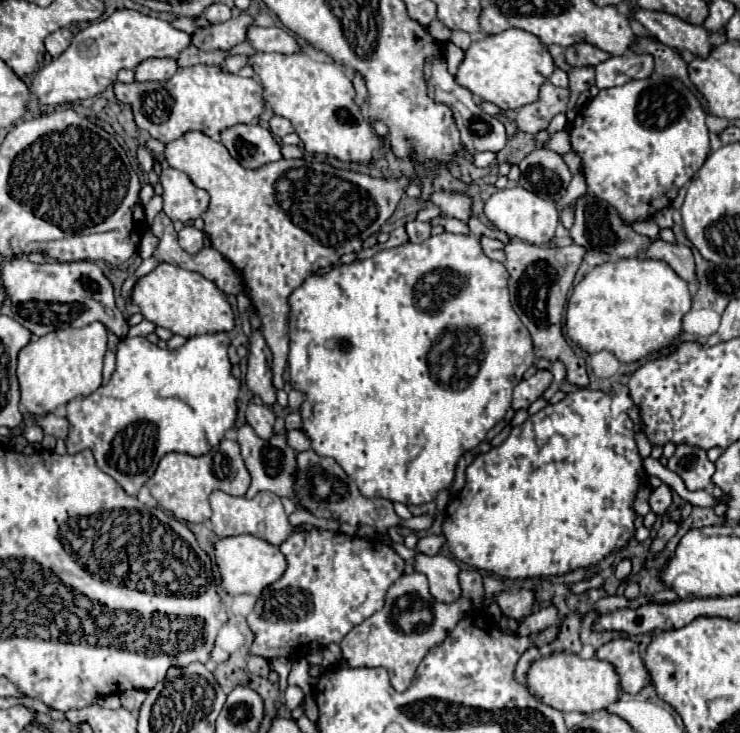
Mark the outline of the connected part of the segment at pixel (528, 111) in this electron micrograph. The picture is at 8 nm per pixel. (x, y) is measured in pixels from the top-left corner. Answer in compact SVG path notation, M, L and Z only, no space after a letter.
M545 82L541 86L539 100L517 110L519 130L527 132L527 134L537 134L541 130L547 130L553 116L567 110L569 96L571 96L569 90L557 88L551 82Z

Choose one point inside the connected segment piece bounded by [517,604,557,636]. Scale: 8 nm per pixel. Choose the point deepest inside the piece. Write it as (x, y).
(547, 616)

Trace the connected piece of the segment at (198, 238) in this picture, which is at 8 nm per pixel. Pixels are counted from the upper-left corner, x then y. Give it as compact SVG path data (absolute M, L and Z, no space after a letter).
M185 226L179 232L179 246L189 254L199 252L203 248L203 242L205 242L205 234L201 230L197 230L195 226Z

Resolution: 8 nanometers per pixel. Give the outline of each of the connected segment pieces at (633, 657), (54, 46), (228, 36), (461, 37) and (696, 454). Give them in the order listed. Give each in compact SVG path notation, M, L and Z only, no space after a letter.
M617 638L607 644L603 644L595 658L607 660L615 666L619 678L621 678L621 688L627 694L637 694L647 680L647 670L641 660L639 648L631 638Z
M69 29L57 30L45 38L45 48L53 58L57 58L59 54L63 54L69 48L72 38L73 34Z
M241 14L237 18L231 18L221 24L213 24L209 28L203 28L201 32L193 34L193 44L201 50L229 50L235 44L245 42L245 30L251 26L251 16Z
M453 30L451 32L451 42L455 44L455 46L459 46L463 52L467 52L467 48L471 46L471 36L467 34L467 32L463 32L463 30Z
M677 446L675 454L669 458L669 464L667 468L671 472L675 472L687 486L687 490L705 490L709 484L711 484L711 476L713 476L713 462L707 458L707 452L703 448L697 448L697 446Z

